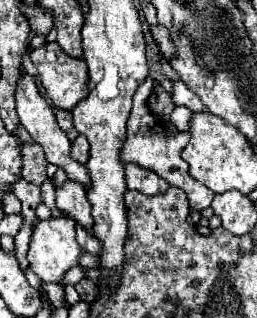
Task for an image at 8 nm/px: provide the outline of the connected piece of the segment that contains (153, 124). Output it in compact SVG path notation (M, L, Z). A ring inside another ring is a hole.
M147 78L135 92L133 96L133 108L131 108L131 114L129 114L129 122L127 122L127 140L123 144L123 150L121 150L121 158L125 164L129 162L135 162L143 168L151 168L153 172L157 172L159 176L163 176L163 180L167 180L170 186L181 188L185 190L187 198L189 198L189 206L193 210L203 210L211 204L213 200L213 194L207 186L203 186L201 182L193 180L193 176L189 176L189 166L187 162L181 158L181 148L187 144L189 136L185 136L185 132L179 132L177 136L173 138L165 138L165 126L163 122L159 122L151 110L147 108L147 98L151 96L153 92L153 80Z

